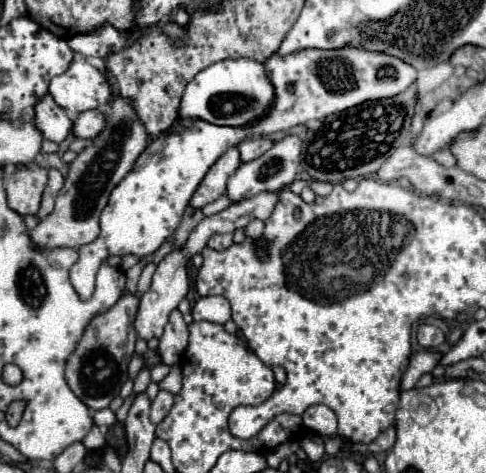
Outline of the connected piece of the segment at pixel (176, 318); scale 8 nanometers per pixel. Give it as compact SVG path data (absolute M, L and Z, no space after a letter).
M174 310L170 314L170 320L168 320L164 334L160 338L160 344L158 344L158 354L160 354L162 362L168 366L180 364L186 344L188 344L188 324L184 322L180 310Z

